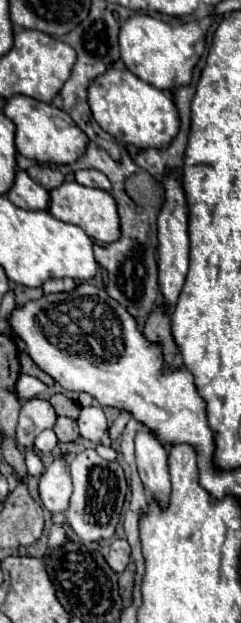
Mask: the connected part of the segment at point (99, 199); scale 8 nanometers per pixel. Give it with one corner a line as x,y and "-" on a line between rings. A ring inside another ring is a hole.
65,181
61,187
49,191
49,195
51,195
51,215
57,217
59,221
81,227
95,241
113,243
113,241
117,241
121,237
117,203
107,191
89,189
89,187
79,185
77,181

